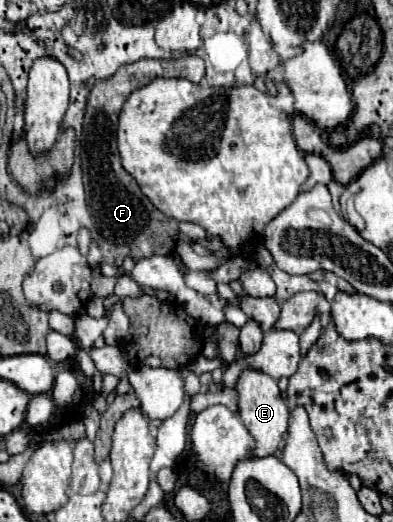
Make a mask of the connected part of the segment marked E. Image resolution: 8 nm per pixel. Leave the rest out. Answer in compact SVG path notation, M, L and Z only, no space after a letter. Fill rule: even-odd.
M252 369L242 371L238 383L236 383L236 391L240 395L240 419L244 421L246 429L252 433L252 437L256 439L256 457L266 457L266 455L276 455L282 439L286 435L288 429L288 419L290 419L290 411L280 395L280 389L276 385L276 379L272 379L266 373L256 373Z

